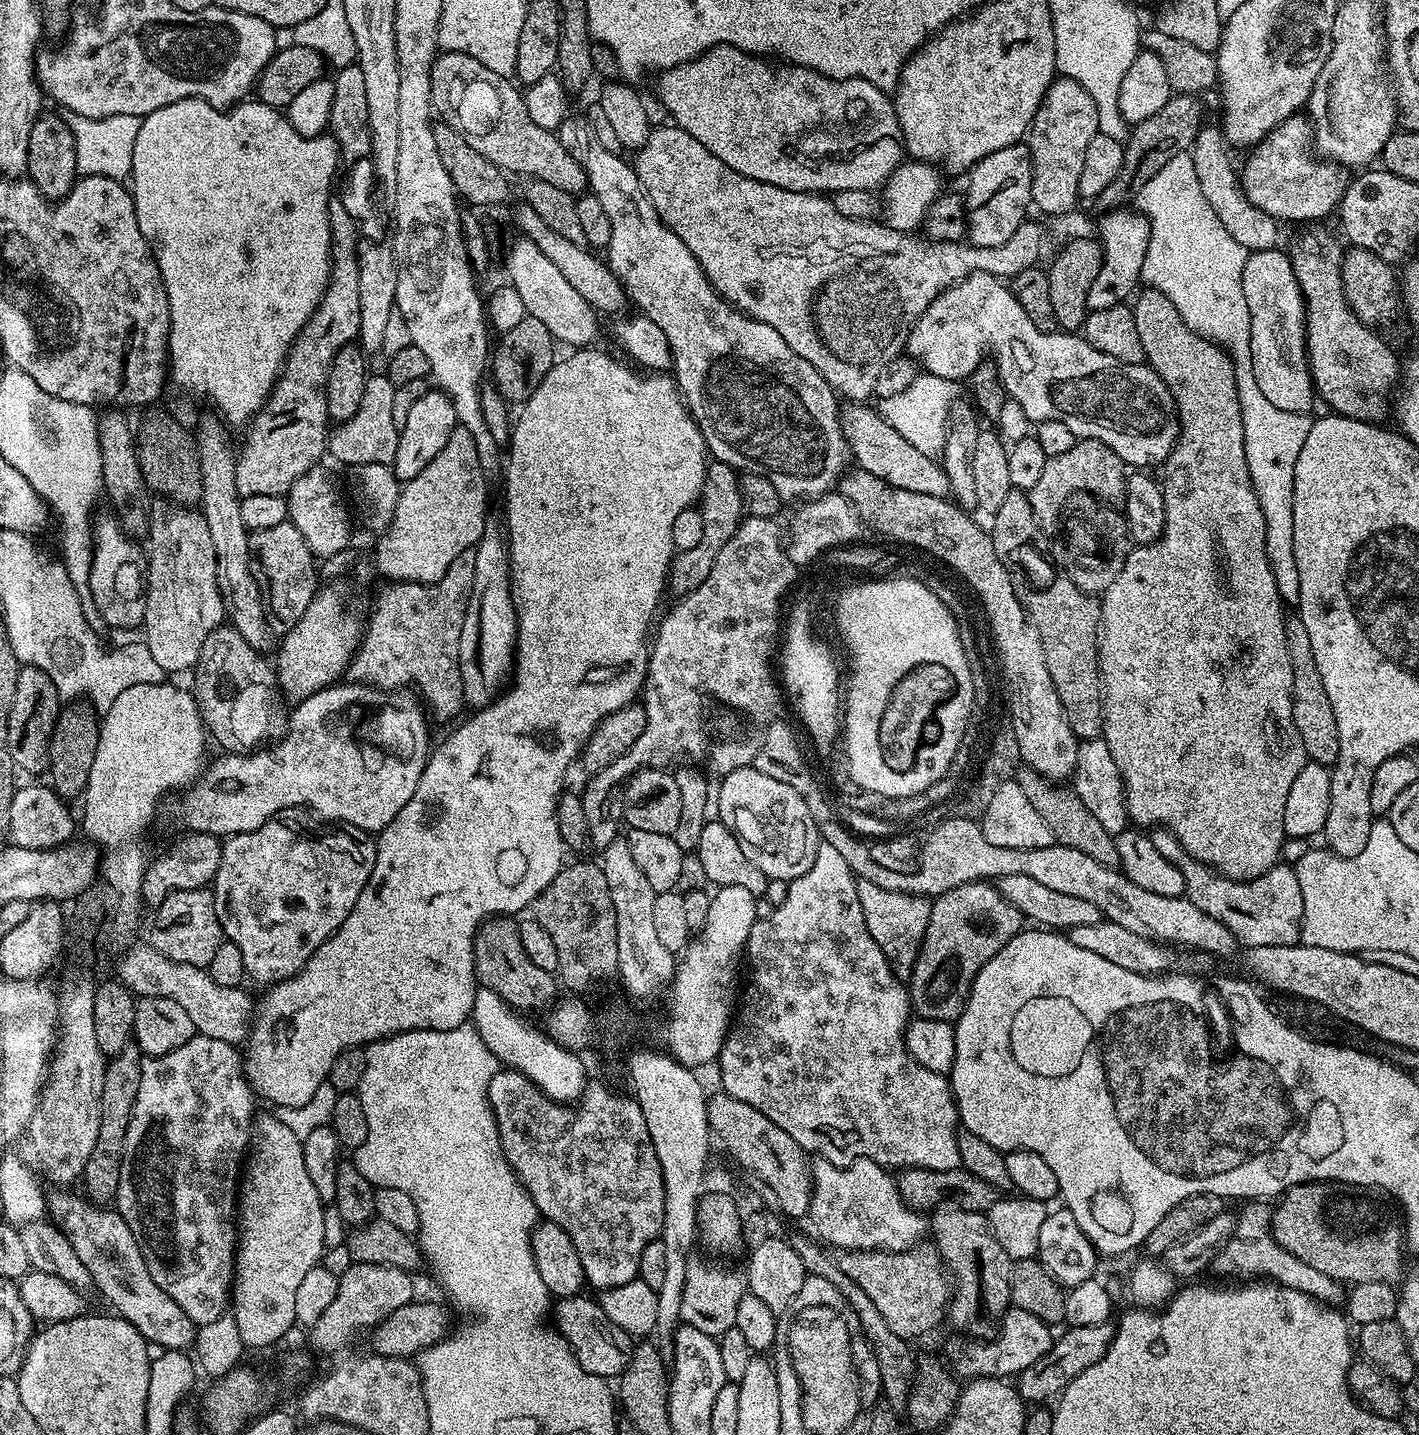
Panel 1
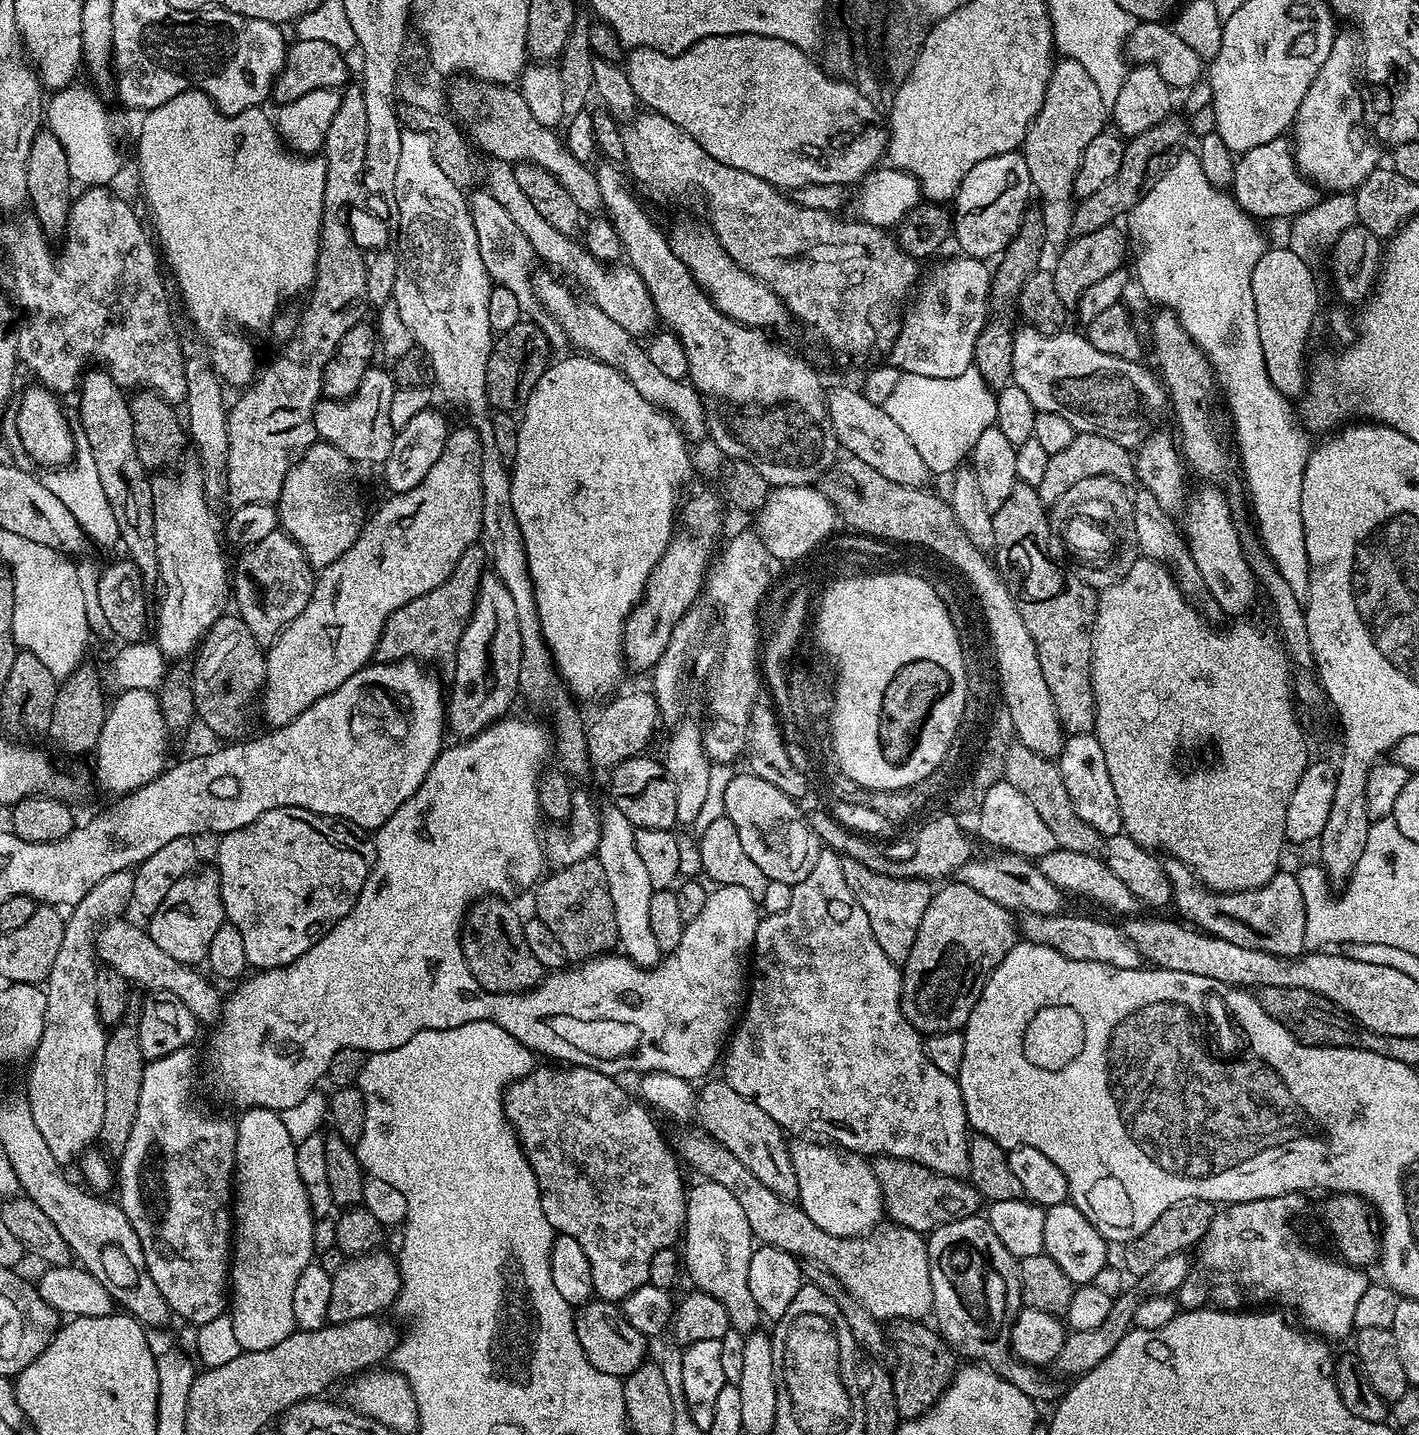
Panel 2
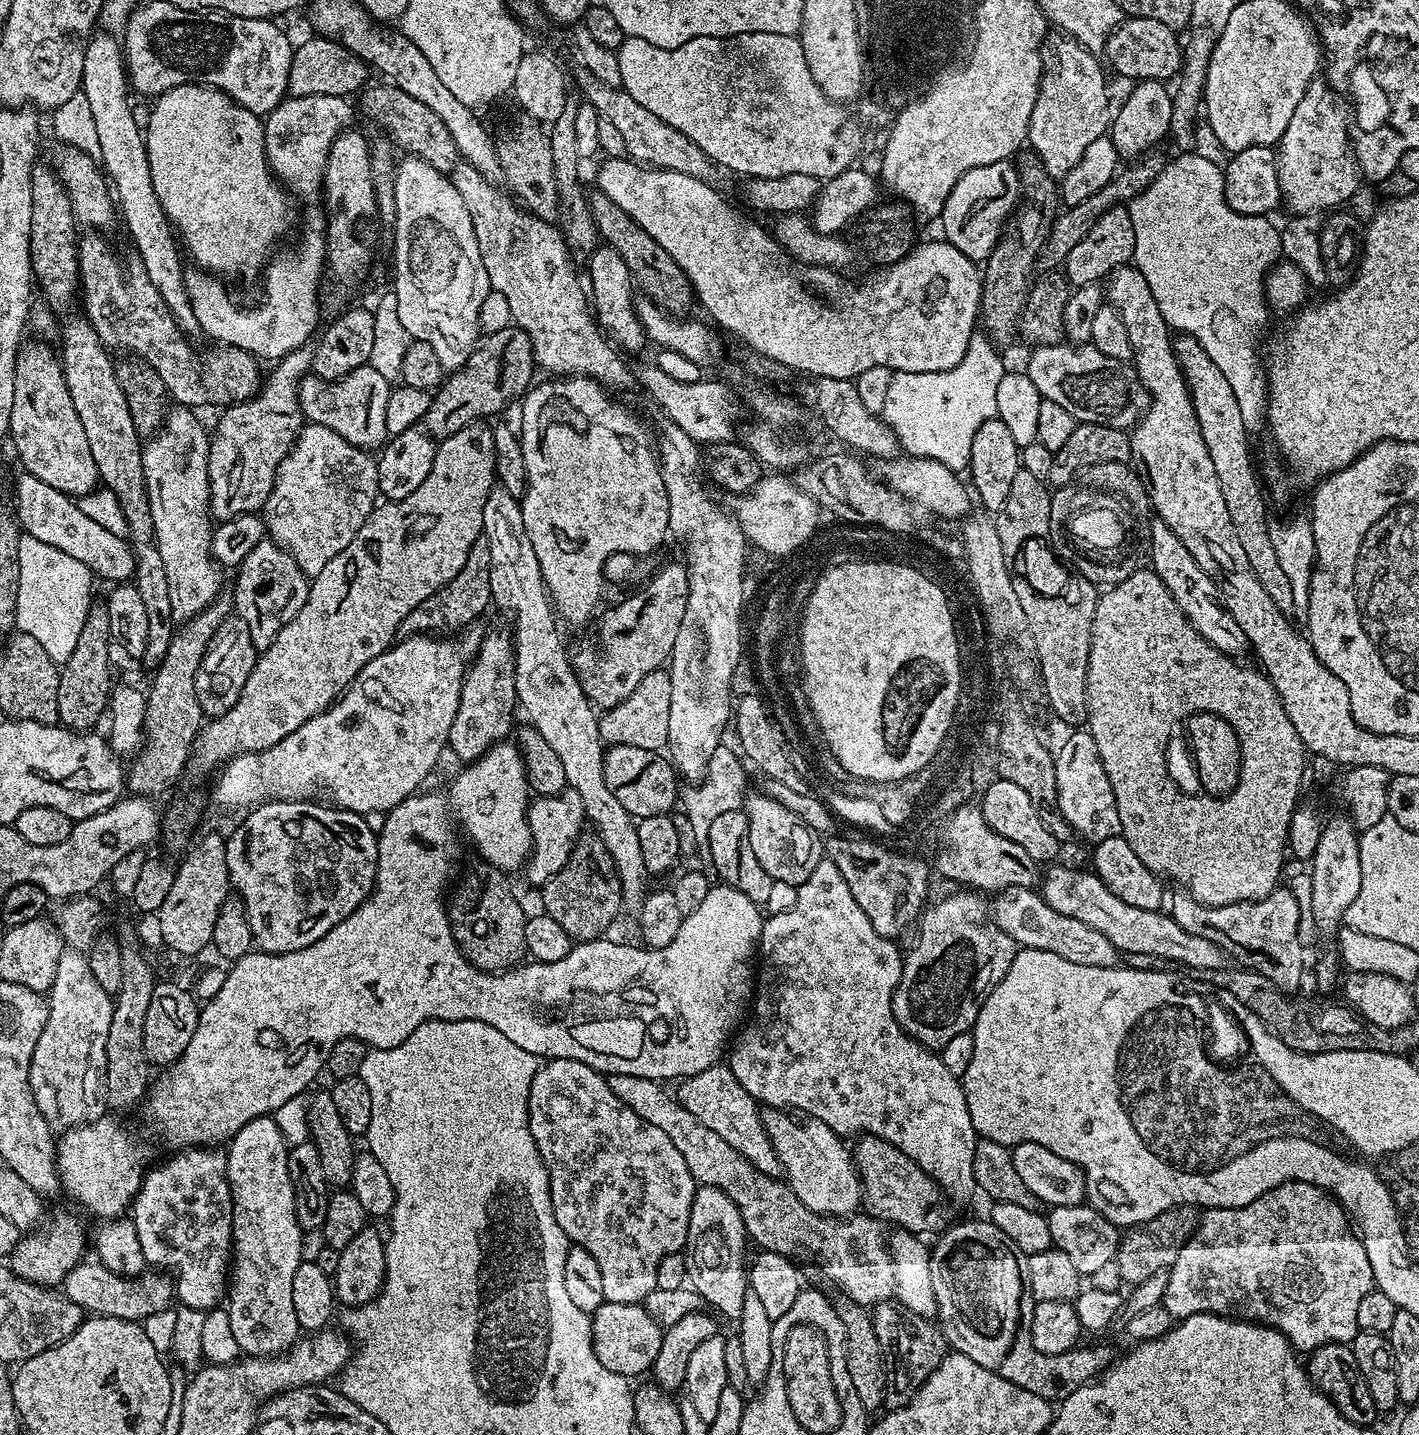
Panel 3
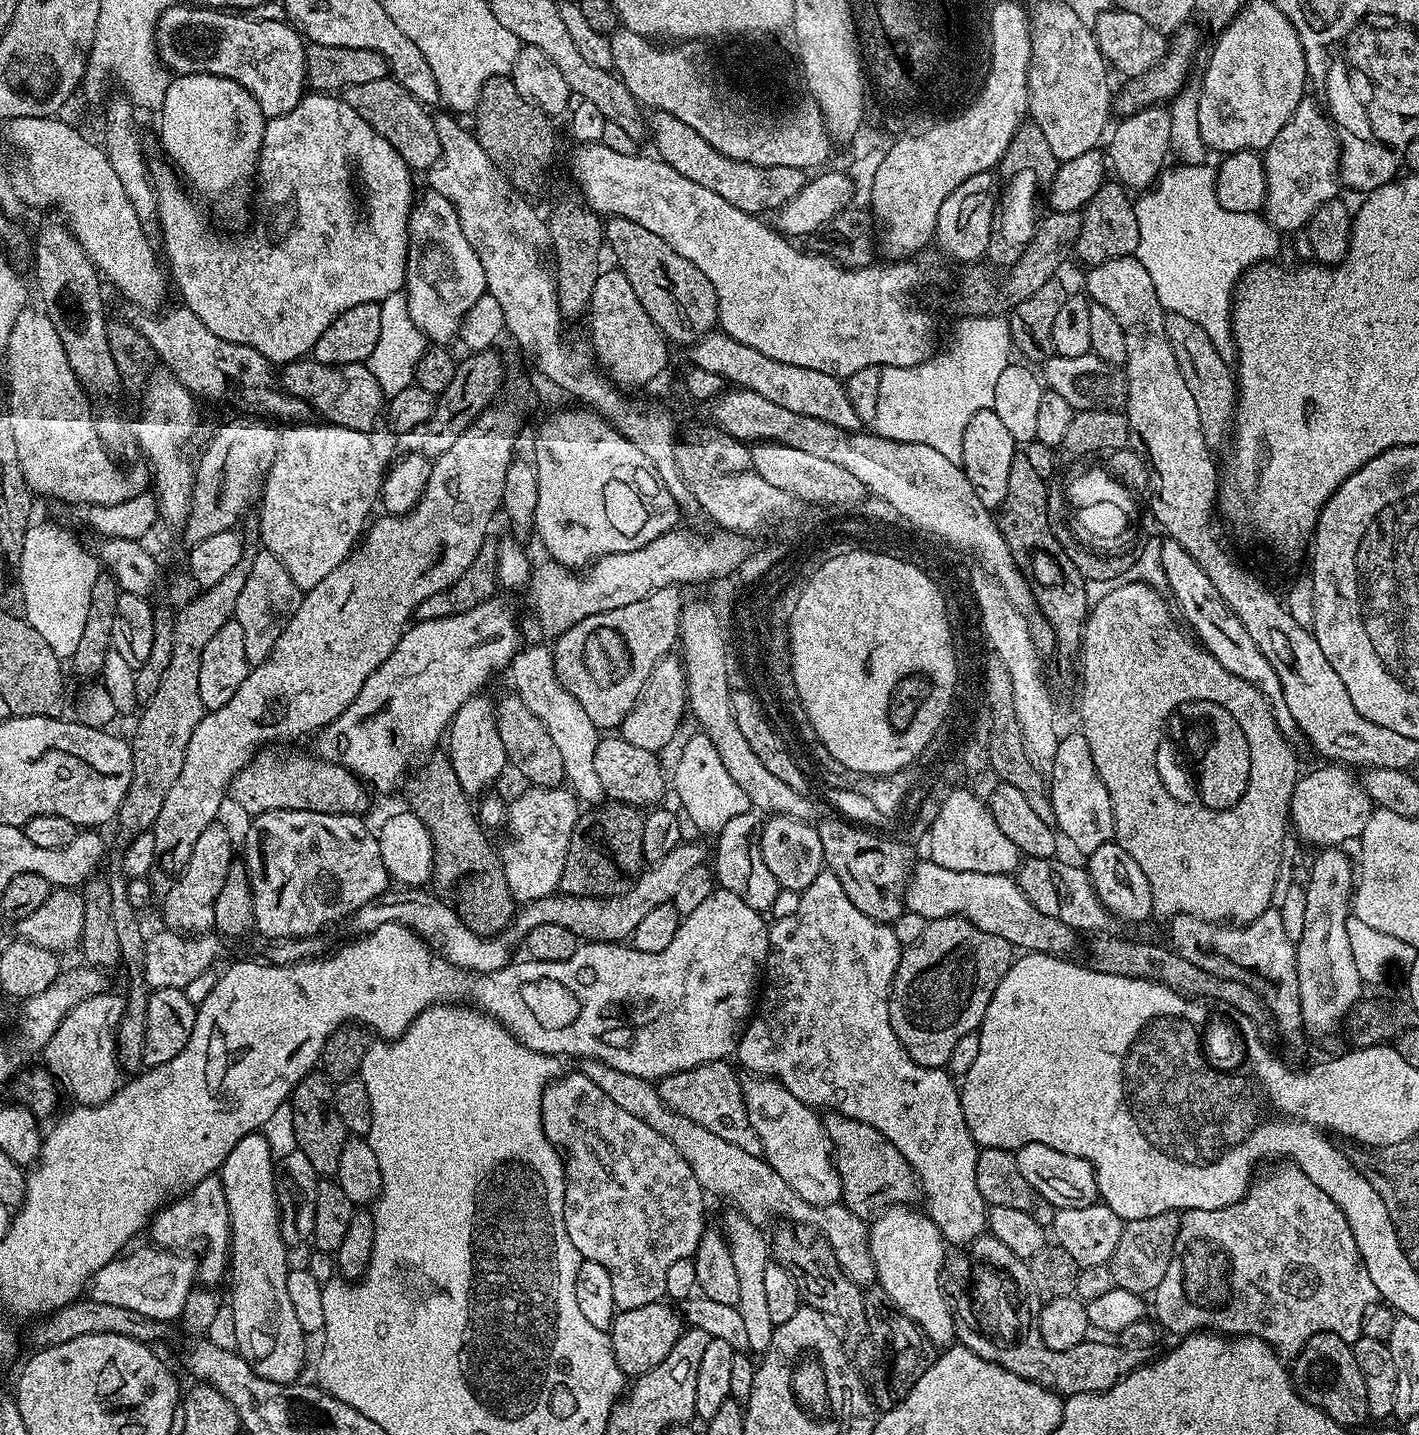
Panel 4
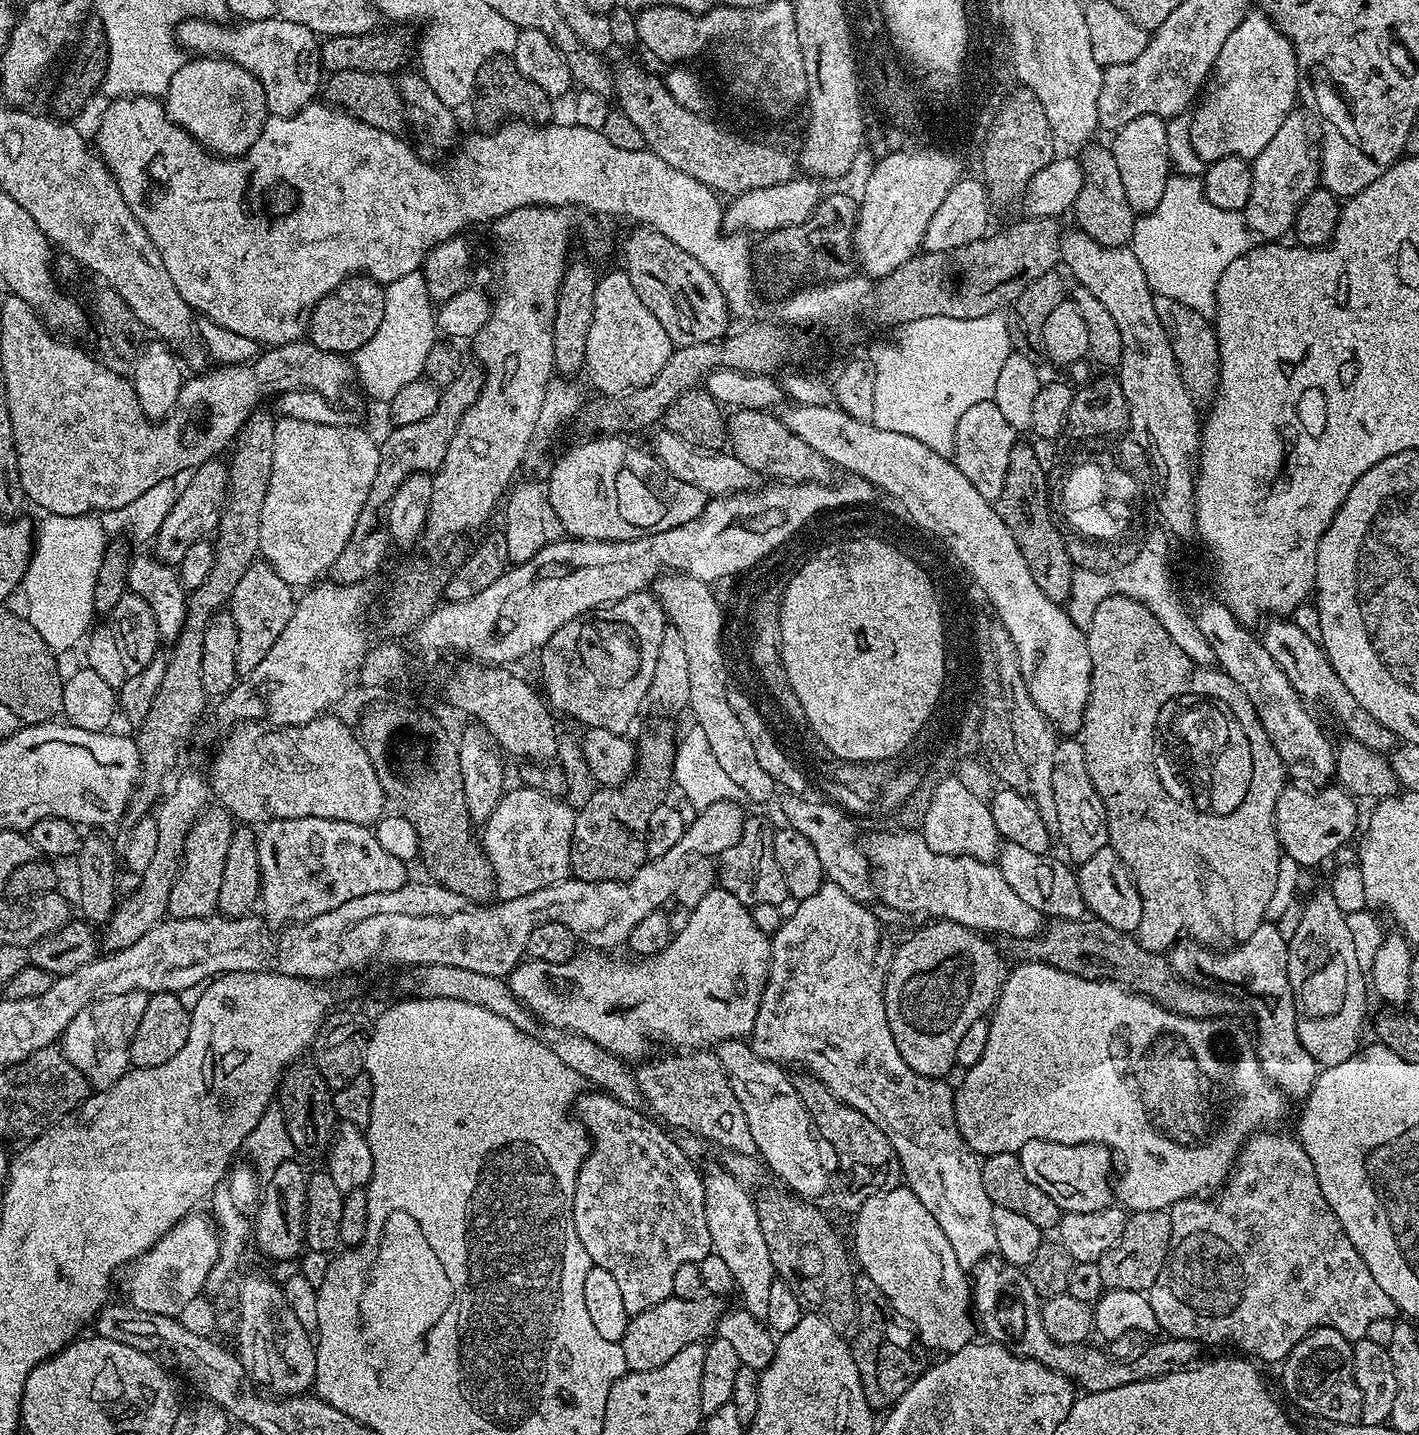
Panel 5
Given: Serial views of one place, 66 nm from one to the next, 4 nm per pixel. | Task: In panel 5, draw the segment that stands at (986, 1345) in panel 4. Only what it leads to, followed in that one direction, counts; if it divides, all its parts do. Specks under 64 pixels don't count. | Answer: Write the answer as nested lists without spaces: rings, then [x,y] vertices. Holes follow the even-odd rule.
[[[1016,1266],[1001,1267],[1001,1272],[992,1272],[985,1280],[975,1281],[974,1308],[984,1320],[993,1316],[988,1324],[988,1332],[993,1341],[1008,1342],[1014,1349],[1015,1355],[1029,1360],[1037,1360],[1047,1368],[1062,1371],[1077,1385],[1084,1387],[1085,1393],[1114,1390],[1118,1386],[1126,1386],[1143,1380],[1158,1380],[1161,1376],[1170,1374],[1173,1370],[1186,1368],[1197,1363],[1194,1354],[1202,1354],[1202,1345],[1198,1340],[1178,1340],[1163,1338],[1152,1342],[1143,1355],[1135,1360],[1111,1359],[1107,1351],[1099,1352],[1096,1348],[1080,1346],[1076,1349],[1070,1344],[1056,1344],[1044,1333],[1042,1314],[1040,1313],[1038,1297],[1034,1286],[1030,1286],[1027,1271]]]

